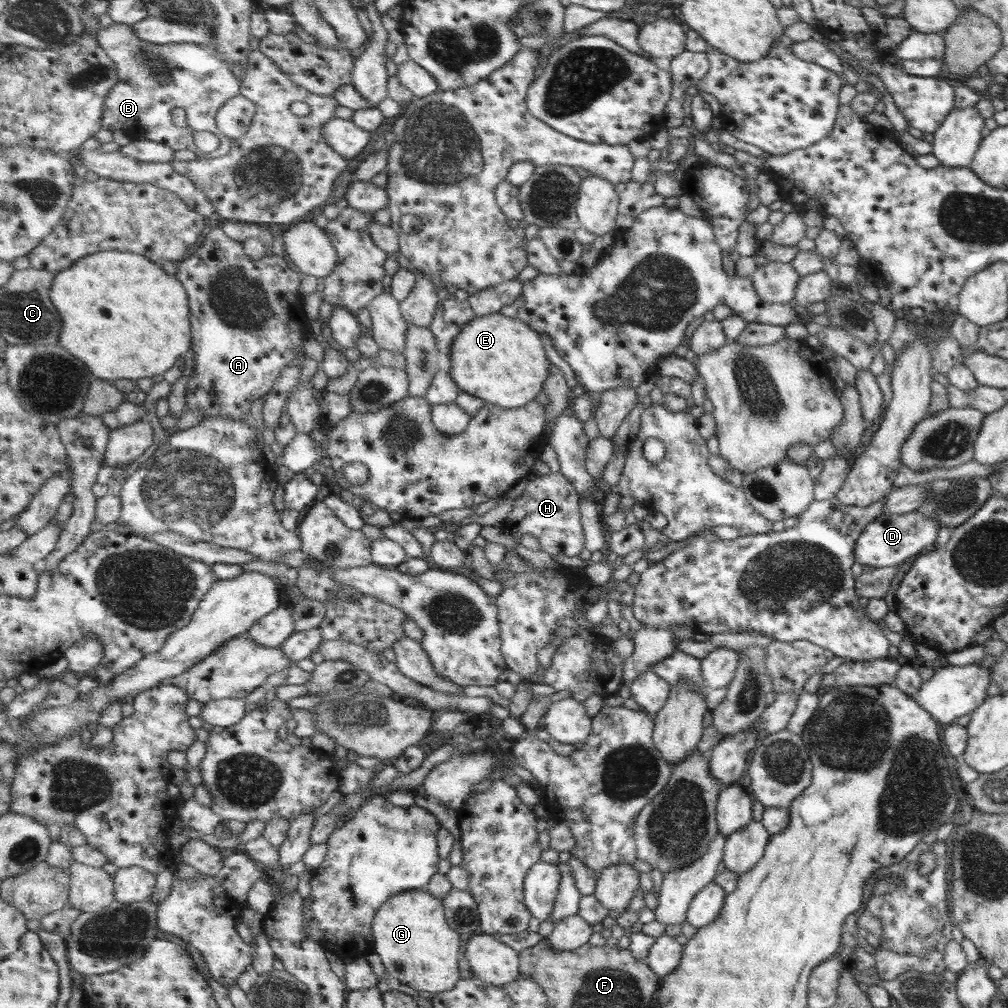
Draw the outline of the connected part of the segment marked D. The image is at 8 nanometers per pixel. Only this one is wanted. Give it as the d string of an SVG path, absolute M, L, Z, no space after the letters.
M919 512L881 514L877 519L869 522L855 540L854 562L872 567L894 566L909 556L915 556L925 547L934 546L937 533L937 522L931 518L923 518Z

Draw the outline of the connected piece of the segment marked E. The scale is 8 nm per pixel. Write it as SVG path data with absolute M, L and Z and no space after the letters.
M500 313L475 317L469 321L455 337L450 354L450 373L458 387L486 402L506 409L529 405L544 390L544 384L550 373L552 362L544 349L542 335L533 330L518 317L504 316Z

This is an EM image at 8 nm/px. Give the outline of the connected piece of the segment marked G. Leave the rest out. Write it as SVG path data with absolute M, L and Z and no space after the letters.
M422 889L394 894L379 908L372 929L374 952L382 959L385 971L401 983L417 991L427 991L434 994L455 989L457 983L462 980L461 972L459 972L461 934L449 926L443 899Z

